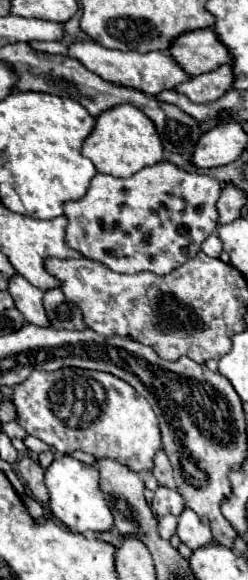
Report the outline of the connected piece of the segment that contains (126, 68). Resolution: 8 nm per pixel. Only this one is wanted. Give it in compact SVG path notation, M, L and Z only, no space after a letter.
M33 41L30 43L30 46L39 52L63 56L70 54L70 58L80 60L90 72L98 74L106 82L112 82L112 84L118 84L118 86L136 88L136 90L142 90L144 94L152 94L152 96L156 96L162 90L176 88L178 84L182 84L182 82L192 78L184 68L180 68L180 64L170 54L164 54L164 52L148 52L148 54L140 54L136 50L120 52L120 50L104 48L98 42L74 42L74 44L66 46L62 42Z

